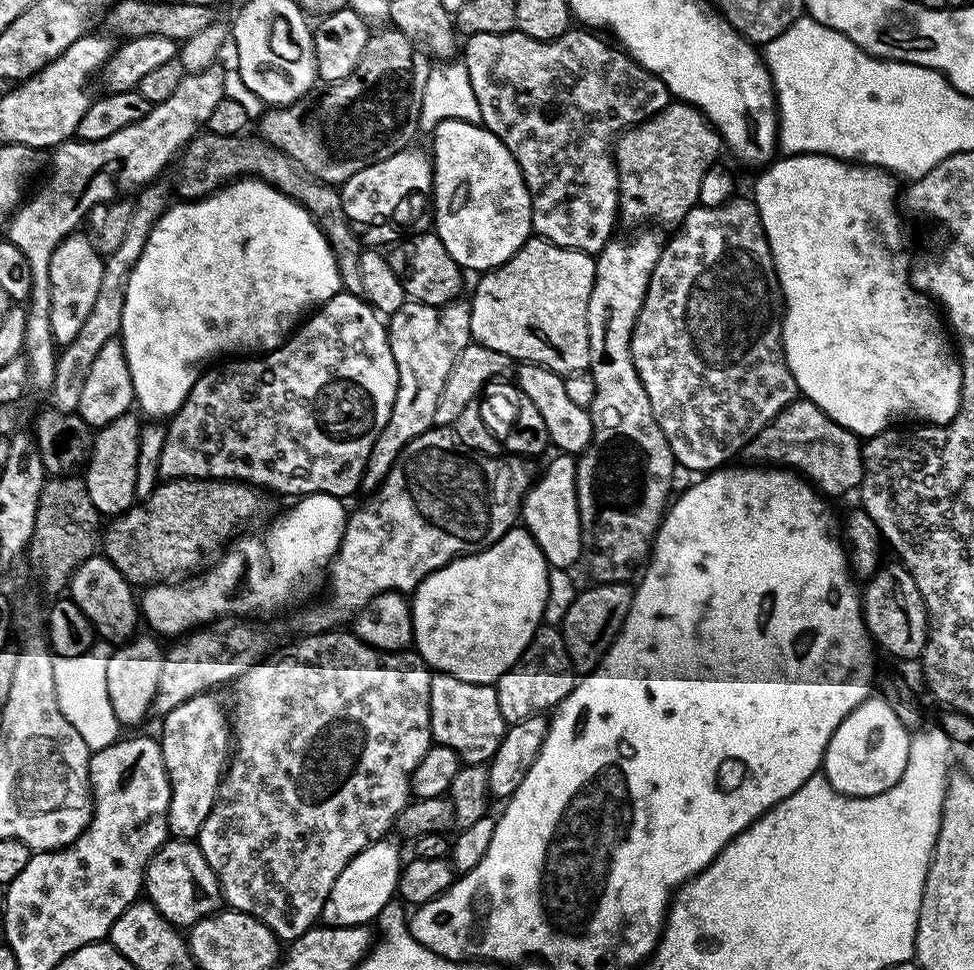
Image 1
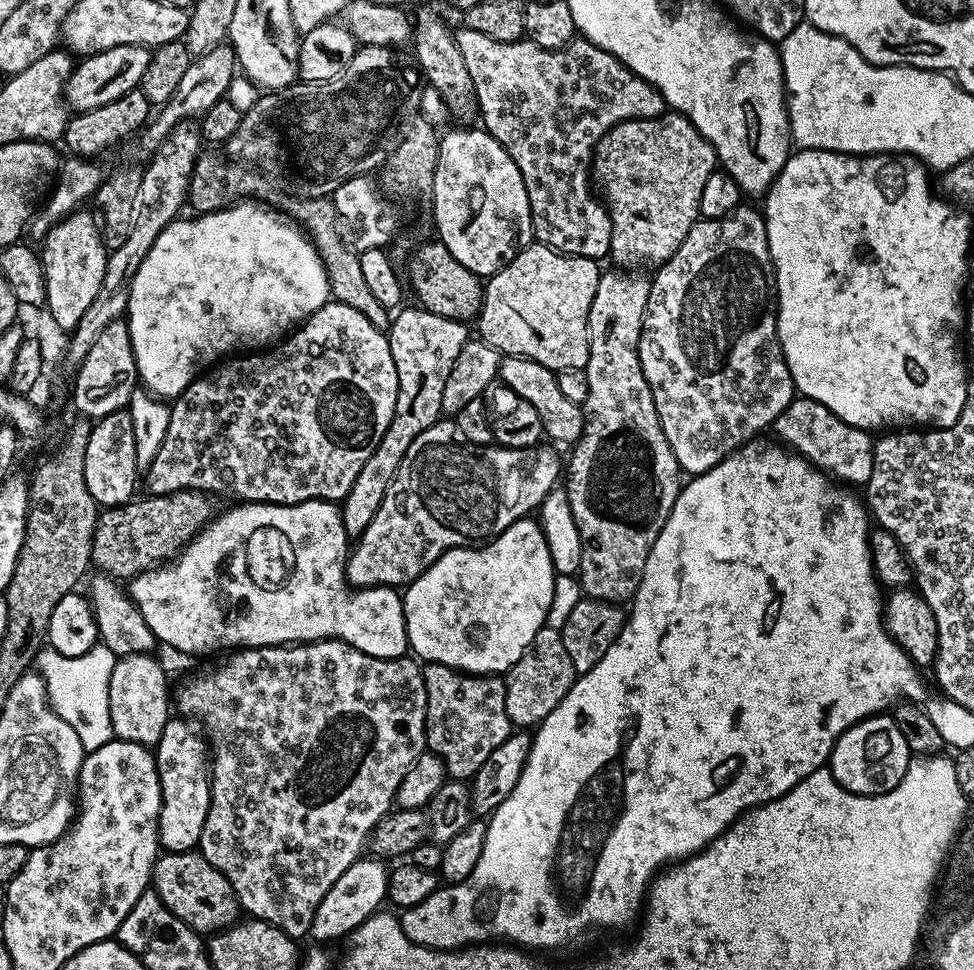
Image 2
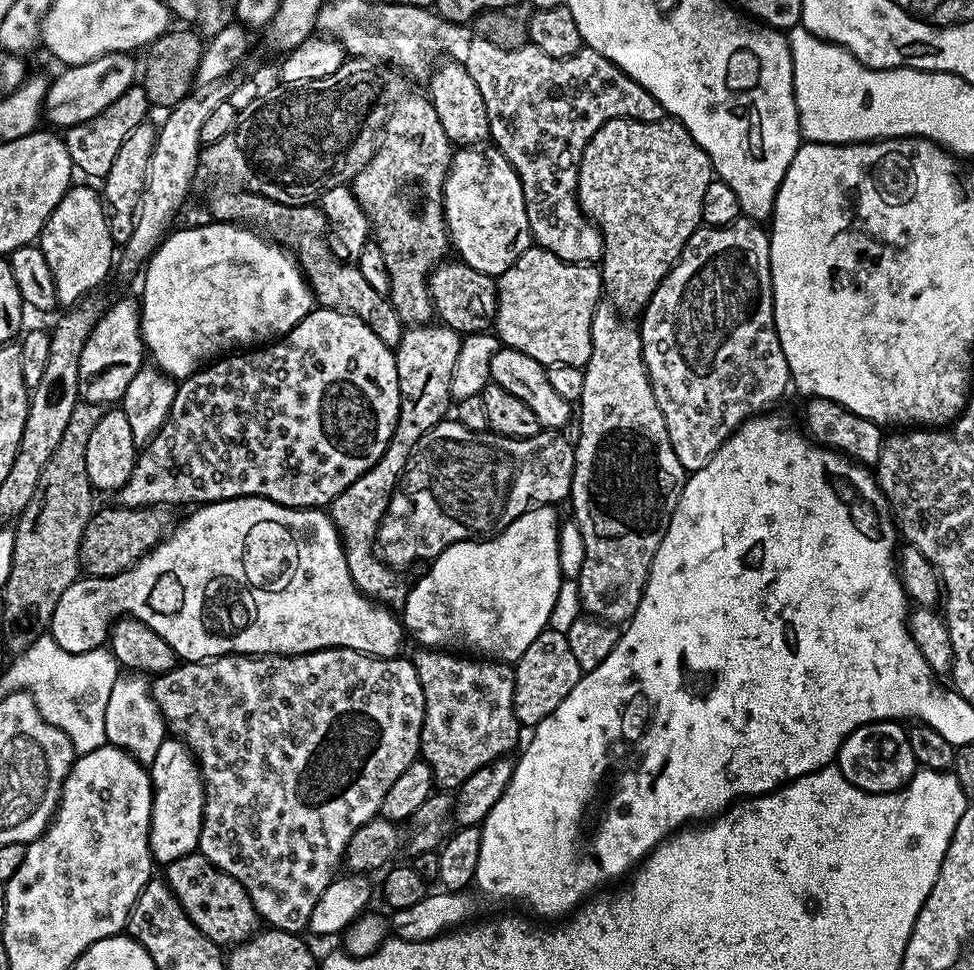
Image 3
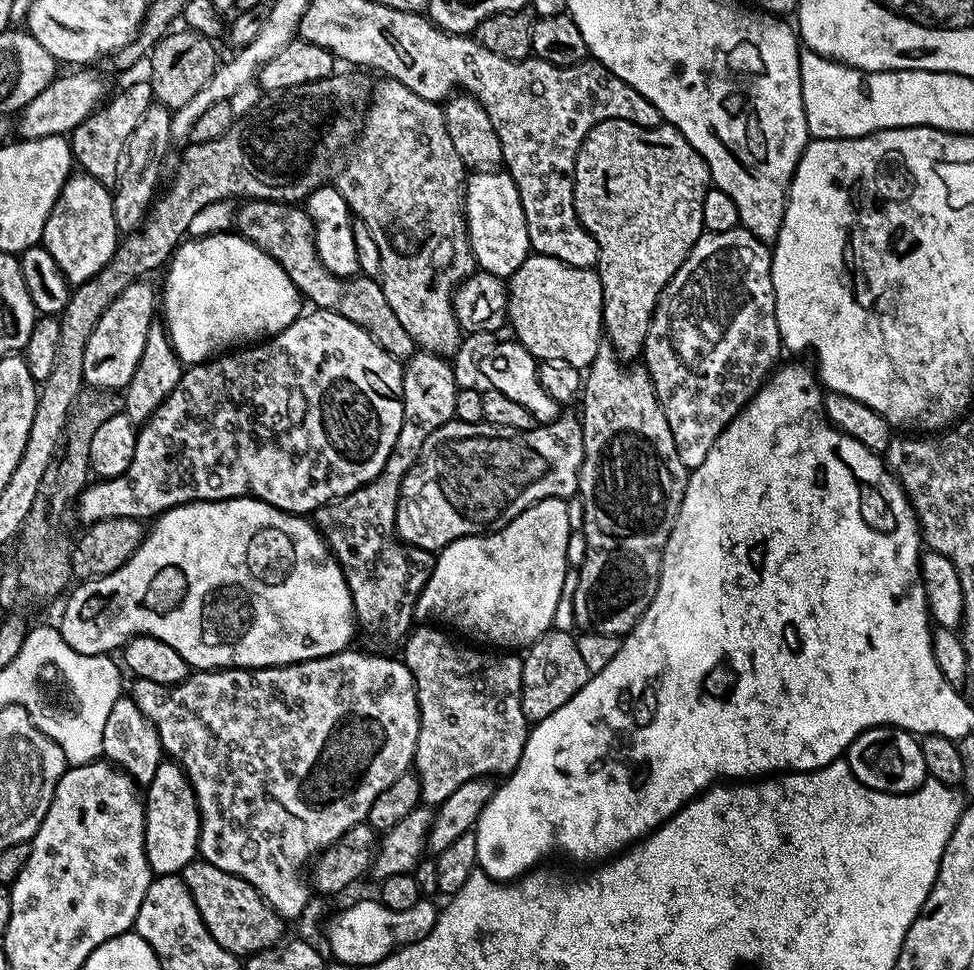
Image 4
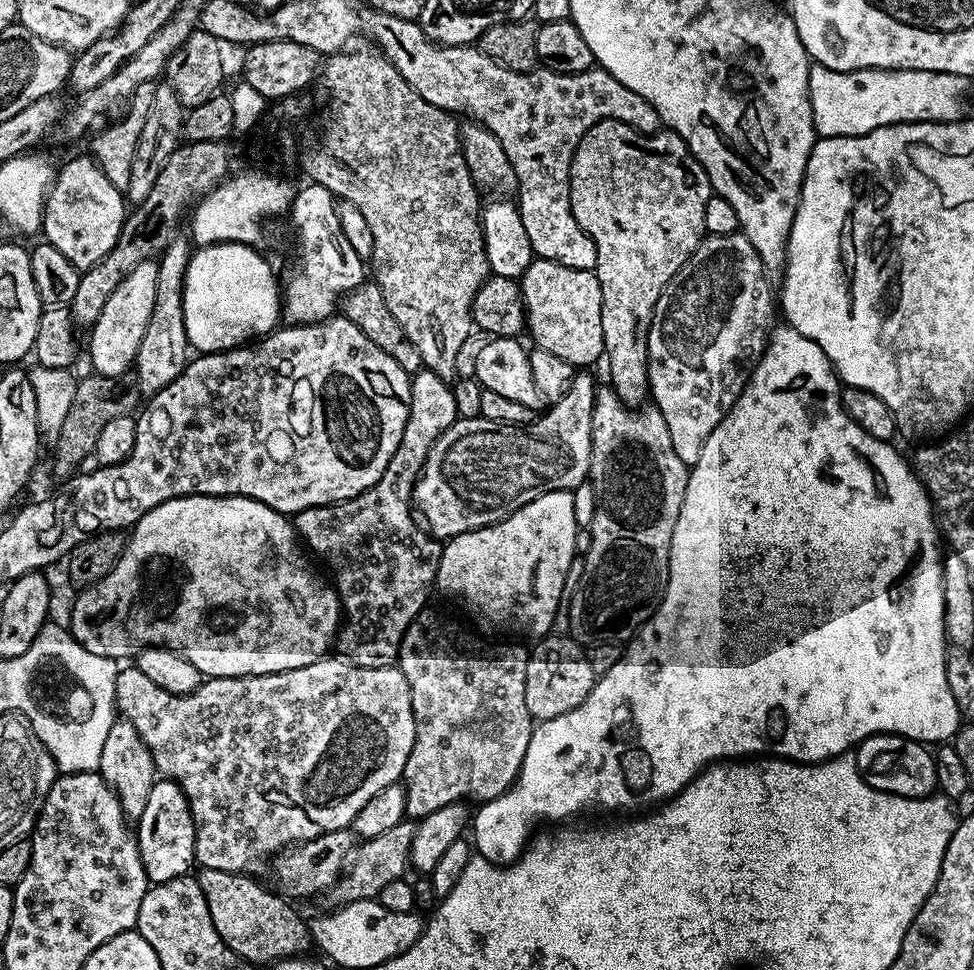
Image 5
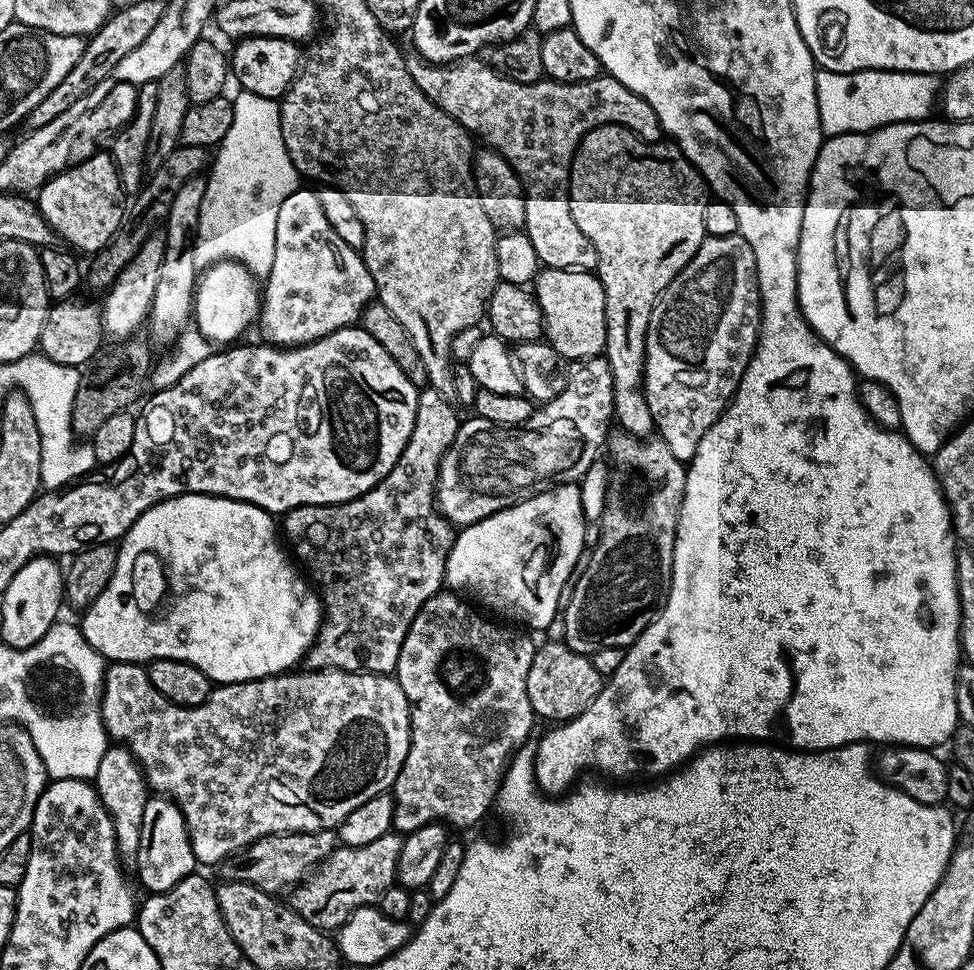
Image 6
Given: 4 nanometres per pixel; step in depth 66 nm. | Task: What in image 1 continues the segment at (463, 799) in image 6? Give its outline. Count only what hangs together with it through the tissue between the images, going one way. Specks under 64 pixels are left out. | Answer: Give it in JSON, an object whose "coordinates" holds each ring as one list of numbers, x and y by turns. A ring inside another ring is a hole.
{"coordinates":[[436,672,430,682,430,730,435,743,446,746,458,754,464,764,487,765,504,737,505,722,498,707,498,694,490,684,475,684,462,678,454,678,445,672]]}

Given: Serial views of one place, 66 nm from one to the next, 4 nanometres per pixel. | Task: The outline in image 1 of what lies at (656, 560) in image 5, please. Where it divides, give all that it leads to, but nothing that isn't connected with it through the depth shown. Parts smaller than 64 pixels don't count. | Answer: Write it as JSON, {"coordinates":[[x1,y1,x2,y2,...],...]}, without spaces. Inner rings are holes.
{"coordinates":[[640,230,637,236,632,236,629,240,619,240,613,238,609,240,608,245,595,257,596,273,594,274,594,286,590,290,590,306,586,306,586,330,588,331,588,368,594,378,594,402,588,409,592,419,592,441,589,442,585,452,579,453,576,461,576,490,577,490,577,512,580,515,580,528,583,536,583,547,586,549,586,560,588,558,588,568,592,571,592,580,602,584,623,584,631,581,632,571,636,567,647,561,650,555,650,549,656,539,656,531,660,528,660,521,664,519,664,513,670,504,672,492,672,475,678,472,678,465,672,456,670,446,666,442,666,434,658,426,654,418,654,410,650,406,650,398,646,394,646,386,642,386,642,378,634,366,632,357,632,335,636,319,640,313,640,307,644,301,644,295,648,289,648,283,652,277,654,266,658,266,662,239,660,240,659,231]]}

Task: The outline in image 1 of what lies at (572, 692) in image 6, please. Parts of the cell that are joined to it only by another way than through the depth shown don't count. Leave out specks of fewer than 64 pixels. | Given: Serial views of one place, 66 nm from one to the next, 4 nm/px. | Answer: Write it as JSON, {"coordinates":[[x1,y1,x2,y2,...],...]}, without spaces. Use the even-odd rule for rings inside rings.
{"coordinates":[[541,626,536,629,534,638,518,658,518,662,506,674,502,674,494,685,498,694,498,707,502,709,505,725,522,722,522,718,539,716,555,709,557,704,572,692,578,673,570,662,564,635,559,627]]}

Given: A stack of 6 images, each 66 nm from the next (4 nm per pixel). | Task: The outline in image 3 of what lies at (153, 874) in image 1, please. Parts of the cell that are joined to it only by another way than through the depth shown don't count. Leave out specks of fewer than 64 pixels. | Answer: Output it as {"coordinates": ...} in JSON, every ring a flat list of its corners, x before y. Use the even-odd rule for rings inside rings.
{"coordinates":[[199,850,170,862,166,872,169,890,178,898,182,910,186,910,190,922,194,922,206,938,221,946,235,946,256,935,262,921,242,882,214,867]]}

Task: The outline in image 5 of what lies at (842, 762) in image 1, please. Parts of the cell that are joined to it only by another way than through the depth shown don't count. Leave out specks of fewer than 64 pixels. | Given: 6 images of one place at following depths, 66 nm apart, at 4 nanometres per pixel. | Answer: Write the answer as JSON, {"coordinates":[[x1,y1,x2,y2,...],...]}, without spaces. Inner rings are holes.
{"coordinates":[[883,732,881,736,868,736,854,749,856,769,874,790,905,796,911,800,922,800,937,791,936,762,933,753,928,753,924,748,927,747,921,741,894,736,890,732]]}

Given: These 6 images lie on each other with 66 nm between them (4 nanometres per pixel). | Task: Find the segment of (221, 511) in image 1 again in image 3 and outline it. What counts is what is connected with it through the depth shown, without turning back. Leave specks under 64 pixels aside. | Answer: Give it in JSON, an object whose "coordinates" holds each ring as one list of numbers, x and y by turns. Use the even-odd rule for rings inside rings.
{"coordinates":[[168,506,155,508,97,507,88,519,80,543,80,566,89,577,117,576,129,566,137,564,147,552,152,551,174,527,173,509]]}

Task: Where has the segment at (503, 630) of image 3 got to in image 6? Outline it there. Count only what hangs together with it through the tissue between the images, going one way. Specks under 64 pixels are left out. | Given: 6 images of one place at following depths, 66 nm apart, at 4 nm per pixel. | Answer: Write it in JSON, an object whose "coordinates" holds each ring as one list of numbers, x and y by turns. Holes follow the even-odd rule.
{"coordinates":[[575,483,557,484,555,488,539,492,498,514,490,514,490,518,482,518,482,522,463,525,455,533,452,549,448,552,444,584,457,593,477,596,493,617,509,616,513,625,528,630,546,630,561,611,566,589,585,555,584,539,588,536,588,528,590,524,584,519,579,487]]}

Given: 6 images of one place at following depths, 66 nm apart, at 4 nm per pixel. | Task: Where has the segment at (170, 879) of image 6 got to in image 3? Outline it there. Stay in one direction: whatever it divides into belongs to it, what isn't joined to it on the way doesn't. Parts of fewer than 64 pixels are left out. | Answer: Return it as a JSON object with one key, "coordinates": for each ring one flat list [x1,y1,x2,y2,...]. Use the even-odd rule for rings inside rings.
{"coordinates":[[166,738,150,765,152,813,150,814,150,850,157,865,166,866,186,854,197,851,204,817,204,778,187,744,179,738]]}

